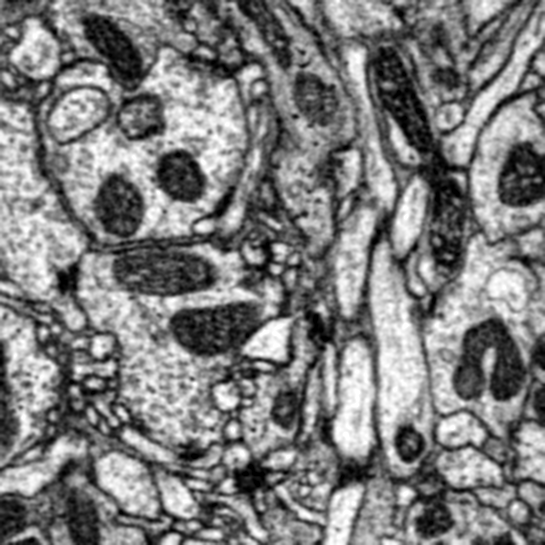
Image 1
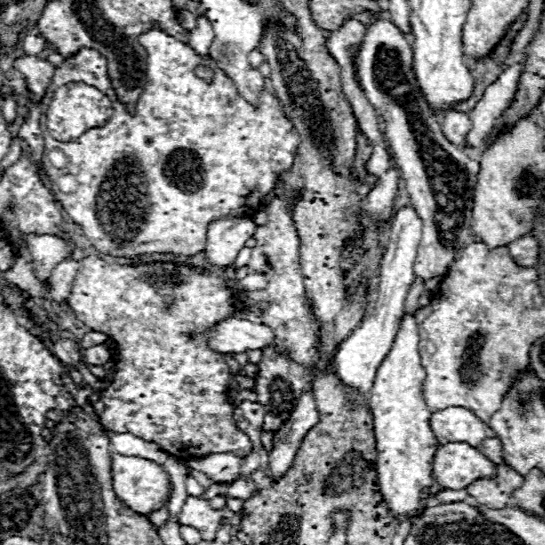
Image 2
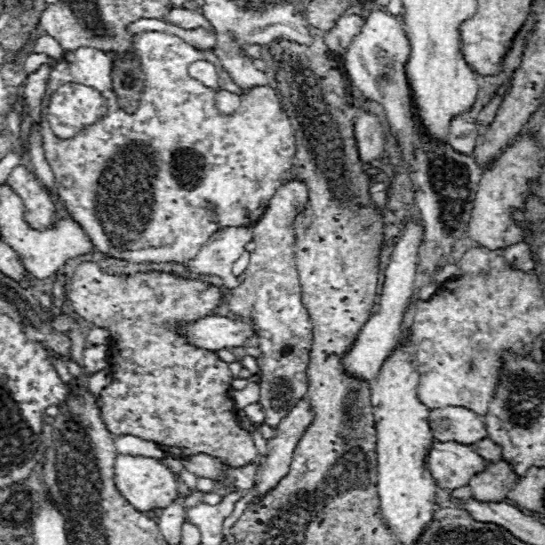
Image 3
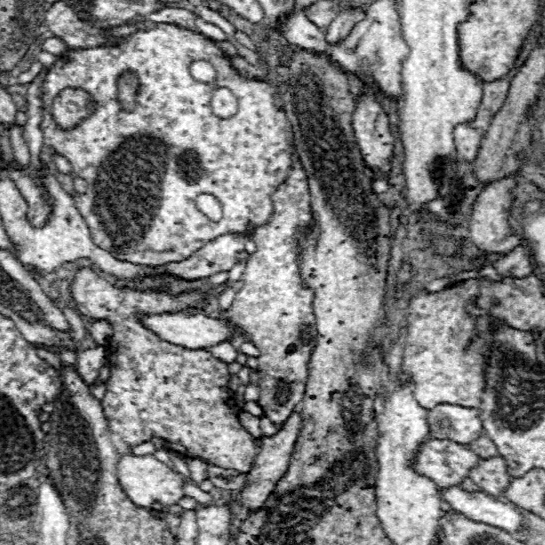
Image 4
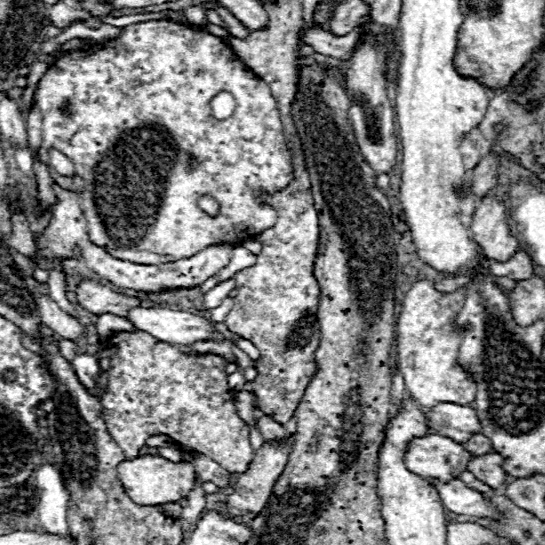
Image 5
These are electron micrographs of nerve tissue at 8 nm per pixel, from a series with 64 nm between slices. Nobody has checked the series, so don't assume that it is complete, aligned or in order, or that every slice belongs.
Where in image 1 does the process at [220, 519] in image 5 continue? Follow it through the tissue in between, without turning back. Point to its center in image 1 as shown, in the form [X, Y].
[177, 499]

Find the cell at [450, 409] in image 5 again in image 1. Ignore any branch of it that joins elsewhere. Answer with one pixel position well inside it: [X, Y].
[463, 429]

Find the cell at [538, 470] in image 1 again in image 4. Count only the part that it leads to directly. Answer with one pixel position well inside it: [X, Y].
[521, 411]

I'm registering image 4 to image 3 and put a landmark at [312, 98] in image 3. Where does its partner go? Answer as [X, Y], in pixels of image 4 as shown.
[312, 98]

